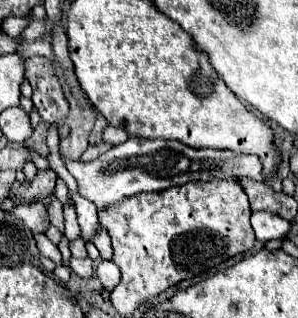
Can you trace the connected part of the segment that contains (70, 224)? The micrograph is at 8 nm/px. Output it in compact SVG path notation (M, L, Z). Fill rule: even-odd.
M71 201L71 203L67 203L67 205L63 207L63 213L65 213L65 237L67 237L69 241L73 241L73 239L77 239L77 237L79 237L77 211L75 211L73 201Z

